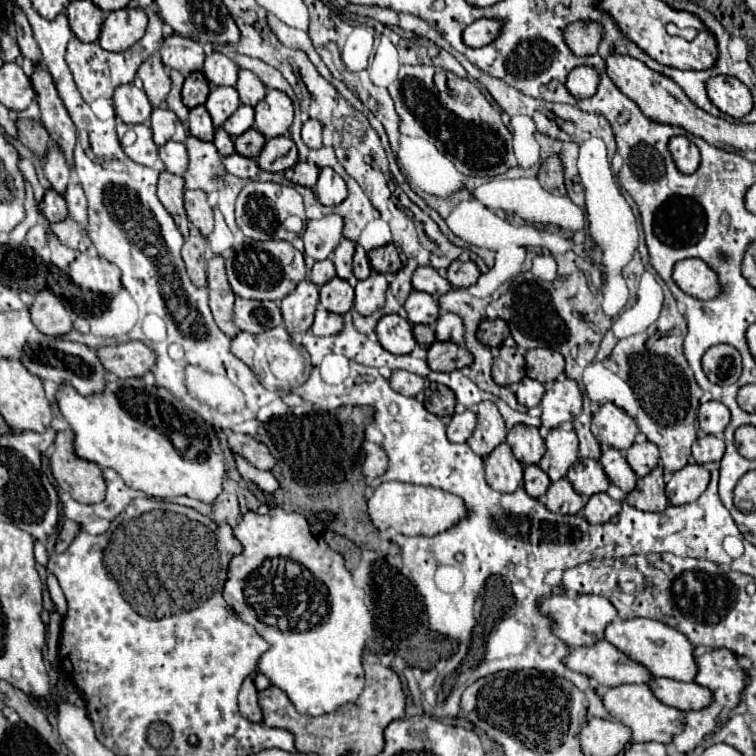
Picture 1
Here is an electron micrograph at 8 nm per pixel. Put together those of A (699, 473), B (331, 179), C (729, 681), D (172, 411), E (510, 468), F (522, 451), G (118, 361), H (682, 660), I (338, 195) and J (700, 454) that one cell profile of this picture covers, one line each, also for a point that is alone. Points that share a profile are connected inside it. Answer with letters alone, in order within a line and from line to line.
A
B I
C
D
E
F
G
H
J

